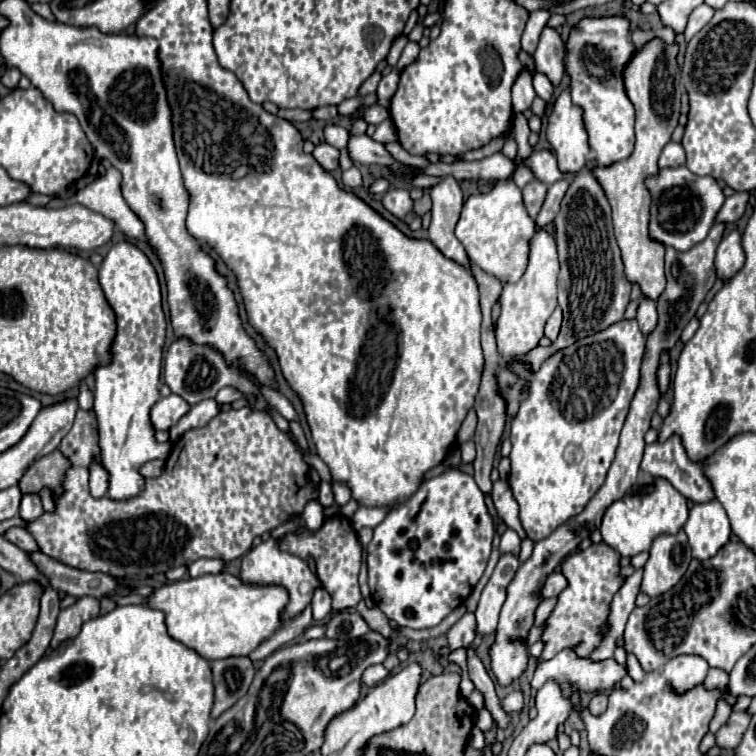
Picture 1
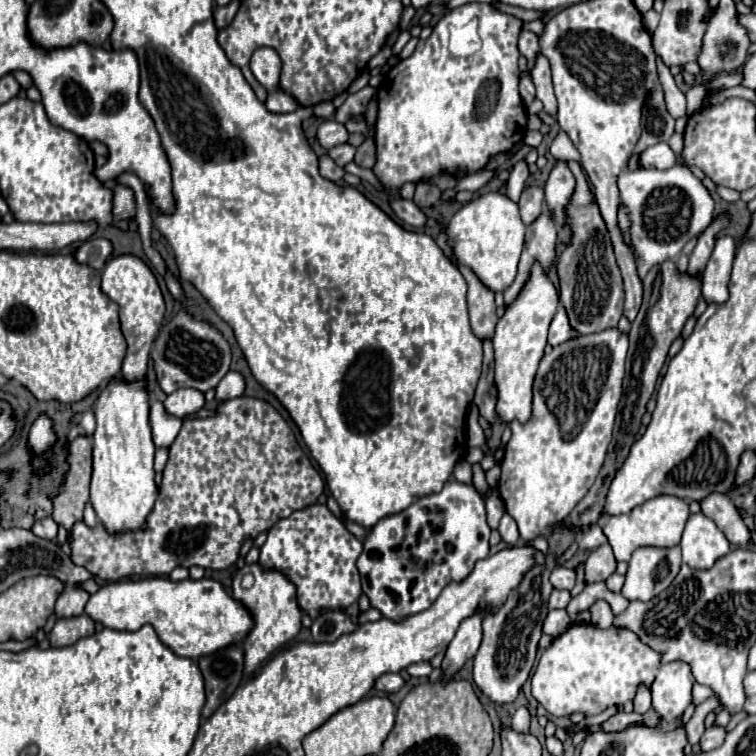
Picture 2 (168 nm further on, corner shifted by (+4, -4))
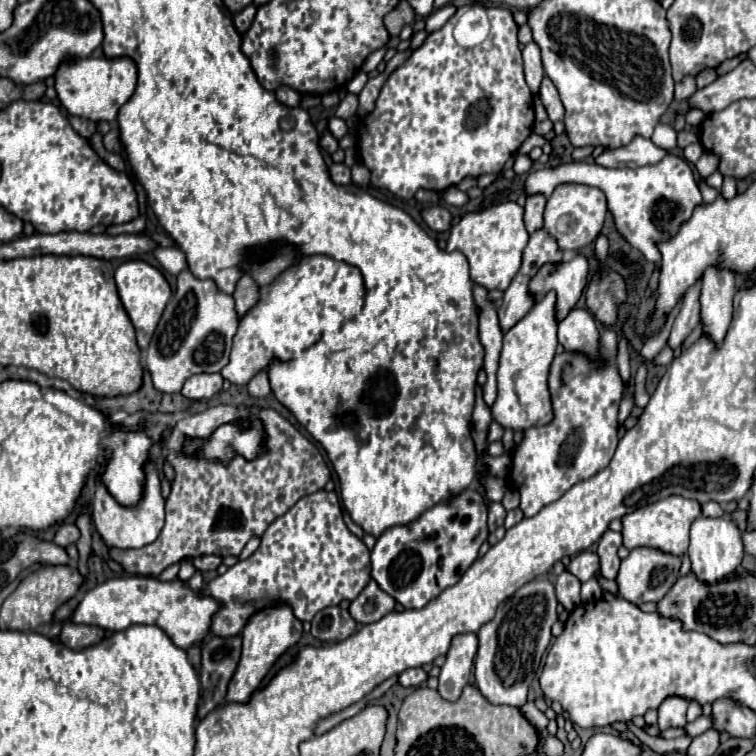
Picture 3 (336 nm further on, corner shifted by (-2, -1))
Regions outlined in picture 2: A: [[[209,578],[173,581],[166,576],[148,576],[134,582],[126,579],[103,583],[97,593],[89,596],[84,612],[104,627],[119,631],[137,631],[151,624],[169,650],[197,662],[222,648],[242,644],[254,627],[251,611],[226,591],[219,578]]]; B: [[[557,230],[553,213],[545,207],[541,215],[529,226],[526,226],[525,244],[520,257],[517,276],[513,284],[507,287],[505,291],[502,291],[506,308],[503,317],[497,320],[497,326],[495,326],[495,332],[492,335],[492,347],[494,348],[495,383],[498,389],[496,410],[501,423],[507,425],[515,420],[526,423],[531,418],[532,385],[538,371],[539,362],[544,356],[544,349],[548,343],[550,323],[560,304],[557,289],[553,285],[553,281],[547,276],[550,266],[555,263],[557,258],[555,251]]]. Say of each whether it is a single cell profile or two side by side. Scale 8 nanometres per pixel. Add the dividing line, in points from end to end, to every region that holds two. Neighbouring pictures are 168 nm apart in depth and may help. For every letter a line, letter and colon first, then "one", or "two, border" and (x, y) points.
A: one
B: two, border (547, 272), (535, 261), (531, 265), (526, 281), (516, 297), (505, 306)

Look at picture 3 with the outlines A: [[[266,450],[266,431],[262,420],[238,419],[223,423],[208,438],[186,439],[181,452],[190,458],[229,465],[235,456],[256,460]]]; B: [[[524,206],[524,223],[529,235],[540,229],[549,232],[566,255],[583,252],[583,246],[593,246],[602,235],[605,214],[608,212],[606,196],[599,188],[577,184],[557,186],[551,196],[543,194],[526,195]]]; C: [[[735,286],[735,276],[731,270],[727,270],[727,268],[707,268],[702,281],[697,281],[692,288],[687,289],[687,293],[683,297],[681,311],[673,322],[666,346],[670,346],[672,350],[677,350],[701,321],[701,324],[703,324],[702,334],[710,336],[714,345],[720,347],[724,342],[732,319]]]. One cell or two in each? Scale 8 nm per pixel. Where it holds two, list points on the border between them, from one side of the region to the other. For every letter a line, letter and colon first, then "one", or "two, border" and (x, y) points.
A: one
B: two, border (547, 197), (543, 210), (544, 228)
C: two, border (701, 281), (698, 298), (700, 320)

